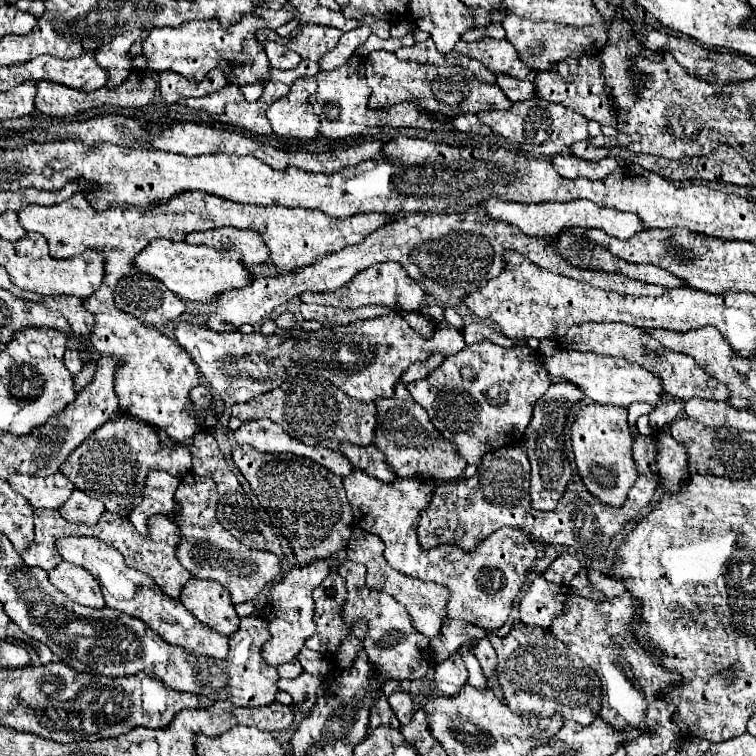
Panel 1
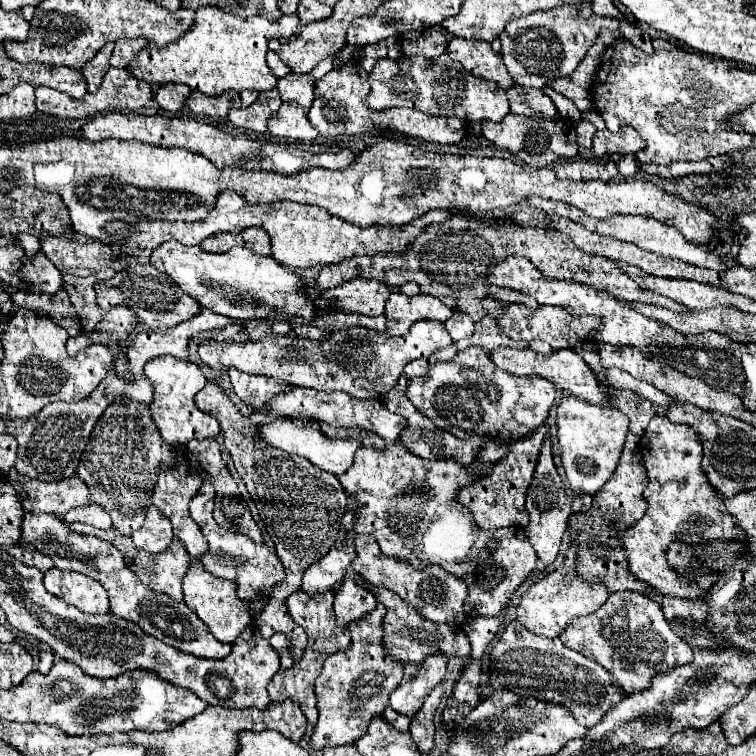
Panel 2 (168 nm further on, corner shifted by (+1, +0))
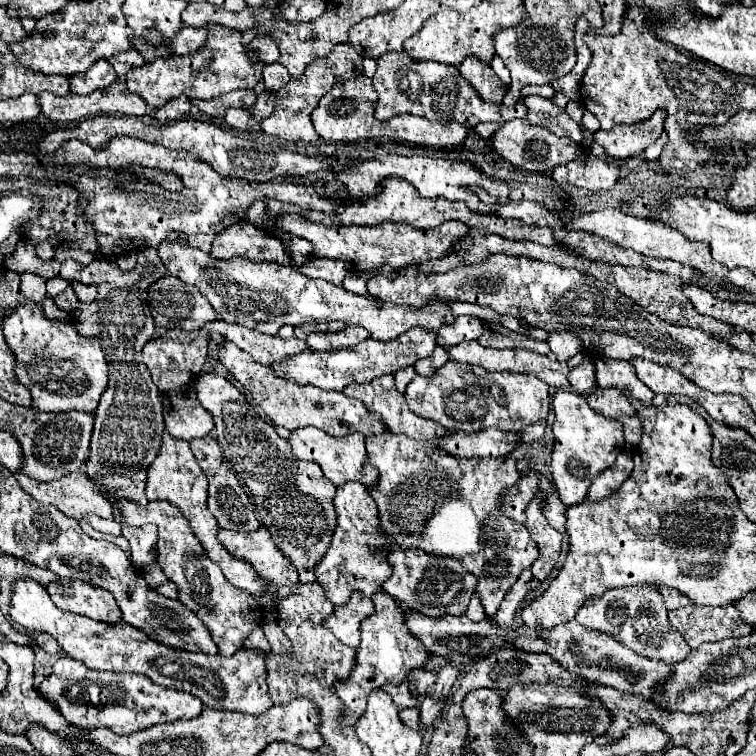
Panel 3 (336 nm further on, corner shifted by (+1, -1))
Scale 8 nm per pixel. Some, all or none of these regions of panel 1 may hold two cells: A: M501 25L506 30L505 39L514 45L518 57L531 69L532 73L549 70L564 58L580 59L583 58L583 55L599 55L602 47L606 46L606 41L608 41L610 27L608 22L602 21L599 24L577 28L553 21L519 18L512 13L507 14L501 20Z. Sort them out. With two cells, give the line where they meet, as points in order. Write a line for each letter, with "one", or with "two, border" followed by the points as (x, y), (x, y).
A: one

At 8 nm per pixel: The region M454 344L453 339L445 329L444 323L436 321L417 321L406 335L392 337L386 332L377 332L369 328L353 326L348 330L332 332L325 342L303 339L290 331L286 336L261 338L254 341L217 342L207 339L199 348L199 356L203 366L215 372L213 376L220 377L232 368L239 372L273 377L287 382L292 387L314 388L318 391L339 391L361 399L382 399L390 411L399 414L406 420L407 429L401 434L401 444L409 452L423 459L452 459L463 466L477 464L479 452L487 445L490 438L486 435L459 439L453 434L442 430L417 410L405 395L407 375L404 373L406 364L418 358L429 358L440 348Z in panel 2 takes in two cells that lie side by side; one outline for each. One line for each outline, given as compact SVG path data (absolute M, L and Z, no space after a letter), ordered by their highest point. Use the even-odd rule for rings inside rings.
M417 321L406 335L392 337L386 332L353 326L348 330L332 332L325 342L303 339L290 331L286 336L261 338L254 341L217 342L207 339L199 348L203 366L220 377L232 368L239 372L273 377L287 382L292 387L314 388L318 391L339 391L361 399L382 399L394 388L404 373L406 364L418 358L429 358L440 348L454 344L444 323Z
M402 373L397 385L389 390L385 397L382 397L385 408L393 411L395 414L399 414L407 422L407 429L401 434L401 444L404 444L409 452L412 452L415 456L419 456L423 459L452 459L452 461L459 462L459 464L467 467L477 464L479 452L487 445L490 438L486 437L486 435L475 435L467 439L459 439L456 438L456 436L453 436L453 434L442 430L440 426L431 422L430 418L423 415L422 412L417 410L417 408L411 404L410 400L407 399L407 396L405 395L407 379L407 375Z

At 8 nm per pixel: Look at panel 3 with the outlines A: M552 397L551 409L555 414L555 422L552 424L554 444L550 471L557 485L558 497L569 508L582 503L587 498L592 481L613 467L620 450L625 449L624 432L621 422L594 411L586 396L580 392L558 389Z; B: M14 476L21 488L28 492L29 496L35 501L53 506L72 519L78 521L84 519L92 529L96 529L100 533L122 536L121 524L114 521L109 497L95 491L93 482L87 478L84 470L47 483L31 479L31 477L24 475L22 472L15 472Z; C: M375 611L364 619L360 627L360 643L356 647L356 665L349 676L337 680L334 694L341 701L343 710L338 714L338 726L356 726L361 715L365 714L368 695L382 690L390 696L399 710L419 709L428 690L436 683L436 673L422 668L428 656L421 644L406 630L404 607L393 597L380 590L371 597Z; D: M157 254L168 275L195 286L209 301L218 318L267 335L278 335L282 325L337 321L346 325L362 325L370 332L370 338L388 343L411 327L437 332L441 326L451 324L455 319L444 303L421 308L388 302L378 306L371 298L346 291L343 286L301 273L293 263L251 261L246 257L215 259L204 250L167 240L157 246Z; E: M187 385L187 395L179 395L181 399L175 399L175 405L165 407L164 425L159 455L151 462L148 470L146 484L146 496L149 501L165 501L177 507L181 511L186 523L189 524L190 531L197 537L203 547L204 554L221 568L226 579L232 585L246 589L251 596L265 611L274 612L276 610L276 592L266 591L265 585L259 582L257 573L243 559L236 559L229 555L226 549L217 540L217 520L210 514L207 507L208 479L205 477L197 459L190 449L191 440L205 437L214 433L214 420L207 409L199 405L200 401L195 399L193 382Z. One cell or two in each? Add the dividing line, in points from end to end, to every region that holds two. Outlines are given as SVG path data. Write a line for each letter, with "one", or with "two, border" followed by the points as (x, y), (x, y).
A: one
B: two, border (82, 518), (93, 514), (112, 518)
C: two, border (421, 668), (414, 667), (404, 679), (397, 683), (387, 683), (382, 689)
D: one
E: two, border (165, 430), (175, 438), (189, 442)

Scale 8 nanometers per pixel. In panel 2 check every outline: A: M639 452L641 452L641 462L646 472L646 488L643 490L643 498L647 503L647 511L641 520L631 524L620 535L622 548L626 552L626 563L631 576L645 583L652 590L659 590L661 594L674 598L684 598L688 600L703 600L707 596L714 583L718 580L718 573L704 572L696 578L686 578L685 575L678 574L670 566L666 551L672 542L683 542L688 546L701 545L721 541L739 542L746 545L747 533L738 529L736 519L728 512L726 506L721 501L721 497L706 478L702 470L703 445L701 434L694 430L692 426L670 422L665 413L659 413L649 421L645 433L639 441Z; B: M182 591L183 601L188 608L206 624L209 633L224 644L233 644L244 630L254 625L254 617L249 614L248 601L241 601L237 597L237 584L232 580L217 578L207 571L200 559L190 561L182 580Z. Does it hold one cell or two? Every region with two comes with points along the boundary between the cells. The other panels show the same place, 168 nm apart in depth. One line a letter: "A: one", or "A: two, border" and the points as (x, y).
A: one
B: one

